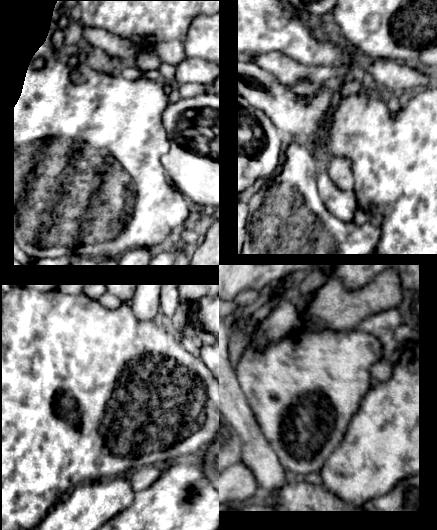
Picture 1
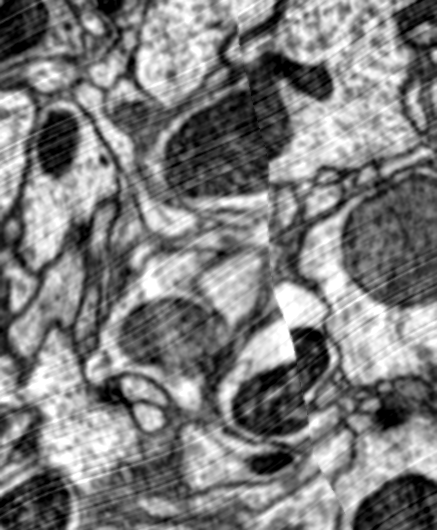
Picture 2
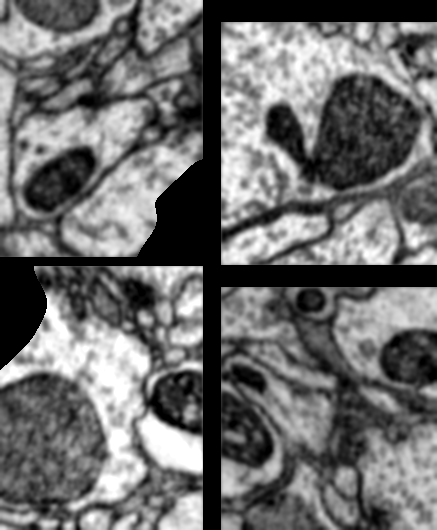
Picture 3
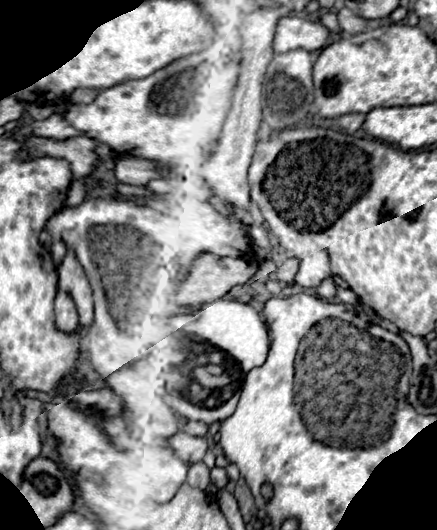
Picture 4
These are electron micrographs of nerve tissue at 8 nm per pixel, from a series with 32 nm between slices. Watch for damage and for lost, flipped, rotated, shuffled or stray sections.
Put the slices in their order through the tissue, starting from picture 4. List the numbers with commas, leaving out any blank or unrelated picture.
4, 1, 3, 2

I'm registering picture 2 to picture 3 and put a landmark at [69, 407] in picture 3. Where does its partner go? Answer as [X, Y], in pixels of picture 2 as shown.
[398, 284]

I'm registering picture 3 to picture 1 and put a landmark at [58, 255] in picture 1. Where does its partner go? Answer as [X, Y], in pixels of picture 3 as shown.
[26, 509]

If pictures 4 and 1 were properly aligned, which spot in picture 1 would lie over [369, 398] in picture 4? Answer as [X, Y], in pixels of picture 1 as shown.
[35, 189]

